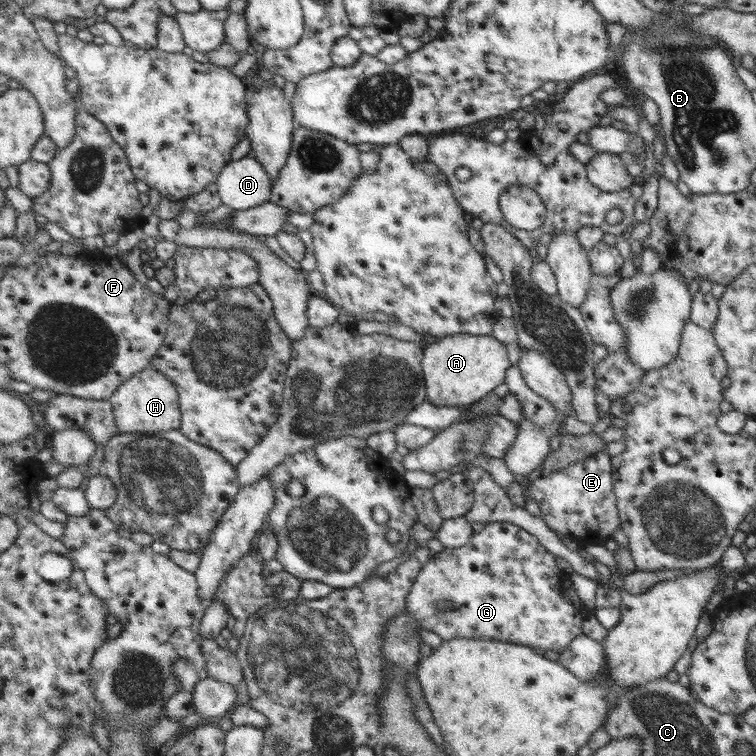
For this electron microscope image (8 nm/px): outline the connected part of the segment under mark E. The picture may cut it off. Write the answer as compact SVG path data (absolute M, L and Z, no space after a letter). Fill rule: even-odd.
M606 451L561 471L540 476L525 490L525 496L537 503L541 517L560 536L576 541L580 547L602 544L622 528L618 498L614 492L612 457Z

